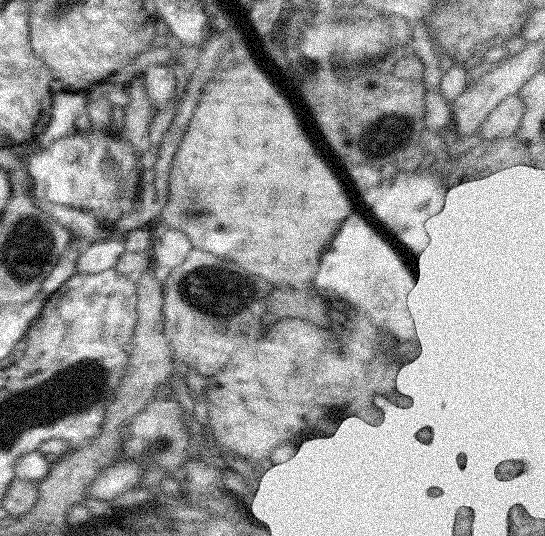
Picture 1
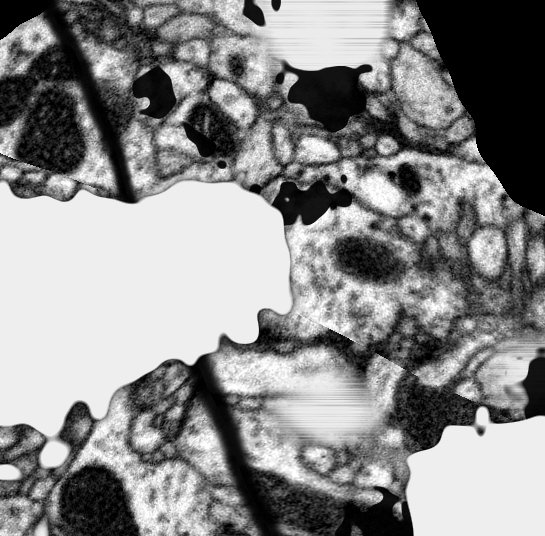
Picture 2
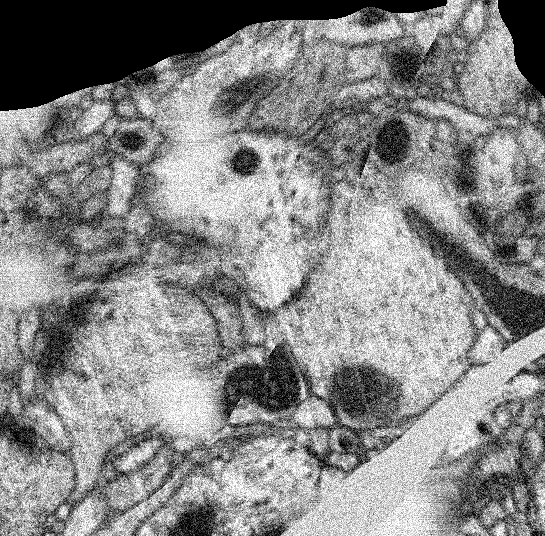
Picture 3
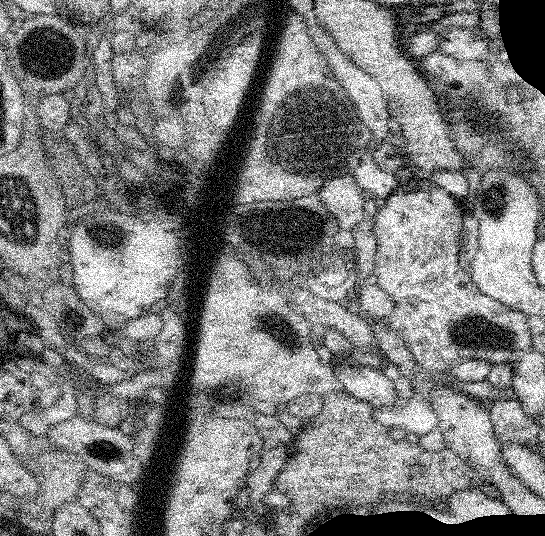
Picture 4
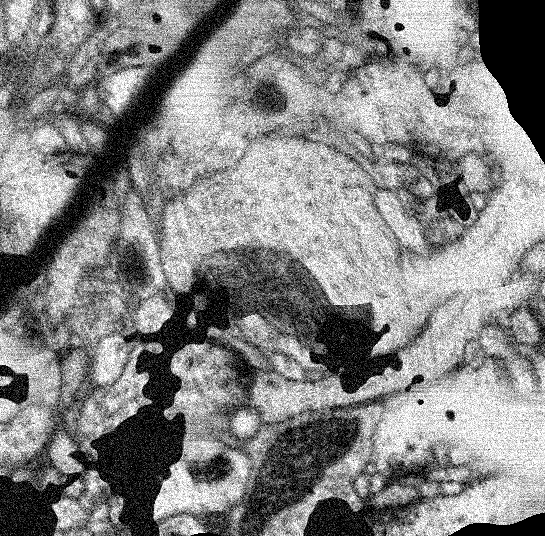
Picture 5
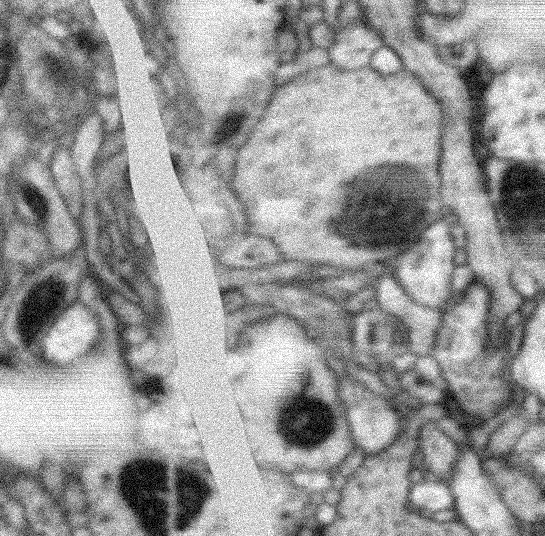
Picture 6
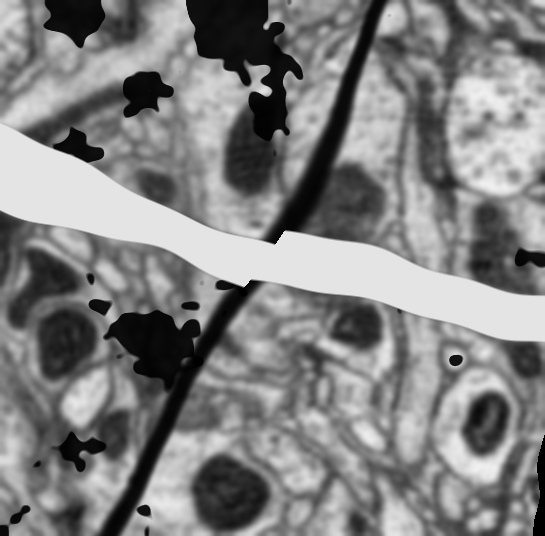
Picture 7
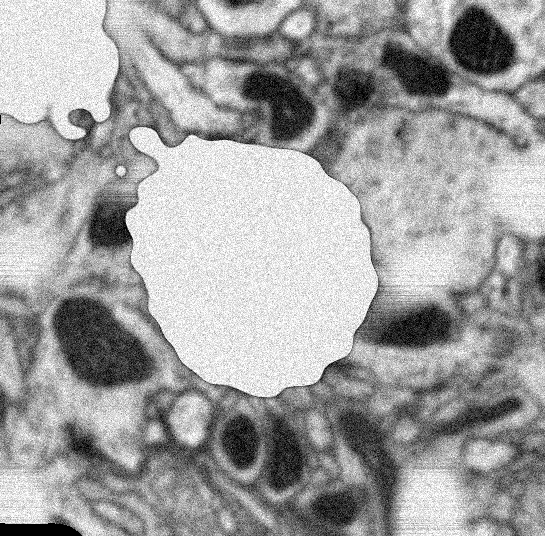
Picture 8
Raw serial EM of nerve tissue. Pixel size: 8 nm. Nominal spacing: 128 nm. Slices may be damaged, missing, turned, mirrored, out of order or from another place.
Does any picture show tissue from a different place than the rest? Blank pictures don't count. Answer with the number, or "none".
2

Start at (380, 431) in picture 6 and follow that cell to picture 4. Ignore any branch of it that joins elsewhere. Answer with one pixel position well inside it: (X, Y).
(365, 383)

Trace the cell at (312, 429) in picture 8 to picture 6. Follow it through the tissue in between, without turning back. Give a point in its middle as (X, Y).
(67, 177)

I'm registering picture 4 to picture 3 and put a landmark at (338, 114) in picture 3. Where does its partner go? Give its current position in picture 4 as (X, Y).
(85, 125)

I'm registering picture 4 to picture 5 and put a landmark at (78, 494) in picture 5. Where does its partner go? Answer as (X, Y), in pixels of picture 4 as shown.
(514, 358)

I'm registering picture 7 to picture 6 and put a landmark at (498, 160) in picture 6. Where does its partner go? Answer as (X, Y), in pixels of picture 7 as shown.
(463, 181)

